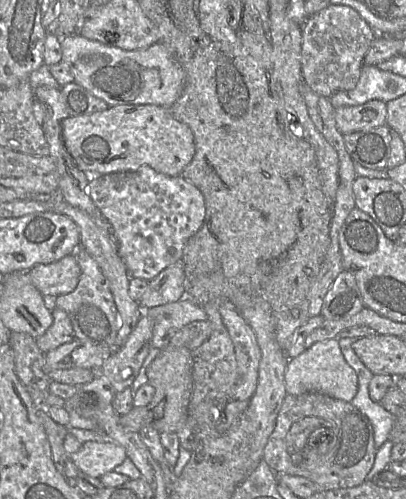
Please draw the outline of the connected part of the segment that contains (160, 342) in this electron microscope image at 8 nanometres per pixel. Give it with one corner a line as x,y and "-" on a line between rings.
187,297
160,306
143,310
153,323
151,346
161,350
185,325
194,321
204,321
207,314
200,306

